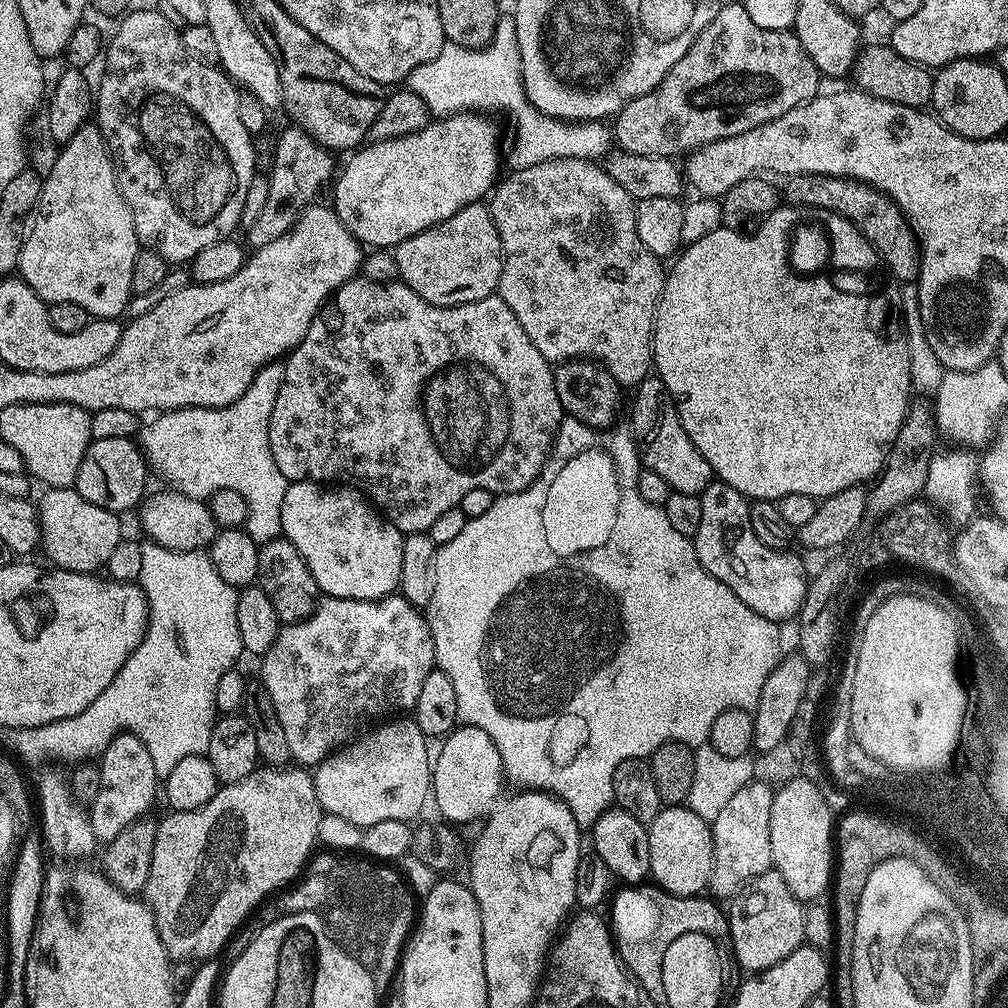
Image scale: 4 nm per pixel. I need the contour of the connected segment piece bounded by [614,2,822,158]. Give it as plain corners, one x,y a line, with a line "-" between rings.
724,2
718,14
714,14
714,22
710,22
710,26
698,34
690,50
670,66
666,78
662,78
654,90
634,98
616,113
614,140
619,151
629,156
680,158
680,155
691,154
724,138
746,134
746,130
754,130
774,118
782,118
786,110
810,103
821,91
820,83
820,71
814,66
810,54
806,54
795,31
762,30
762,26
757,26
750,14
746,14
743,3

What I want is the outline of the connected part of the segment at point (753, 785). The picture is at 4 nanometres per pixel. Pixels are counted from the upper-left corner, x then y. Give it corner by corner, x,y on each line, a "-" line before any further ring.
753,779
722,809
722,814
711,821
714,842
714,866
712,867
711,891
731,897
748,881
760,876
773,867
770,850
770,810
772,809
773,785

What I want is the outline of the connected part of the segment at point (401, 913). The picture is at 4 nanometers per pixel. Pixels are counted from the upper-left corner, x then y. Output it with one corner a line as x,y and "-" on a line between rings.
332,850
325,851
323,854
325,856
316,854
311,857
302,879
295,885
297,888
293,892
285,891
280,894
285,894
285,896
277,895
275,898
269,899
259,909
264,916
264,920
260,920
260,924
264,928
267,924
272,924
283,916
298,914
299,912
319,912
320,919
330,929
331,935
335,937
340,947
349,956
354,957
359,964
366,966
366,970
374,978
377,993
384,994
388,988
388,983
391,980
393,983
394,977
397,975
402,953
418,919
417,901
416,904
412,901
414,899
413,893
410,891
409,885
402,879
401,873
399,876
392,869
395,867
373,862
368,858
359,860
359,855
356,854
337,854

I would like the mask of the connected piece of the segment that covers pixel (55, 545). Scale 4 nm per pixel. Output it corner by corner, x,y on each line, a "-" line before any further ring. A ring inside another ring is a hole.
75,487
48,488
45,493
38,500
43,551
46,550
56,568
65,568
68,572
99,573
107,565
114,546
118,546
122,539
121,517
102,506
94,506
94,502
86,502

